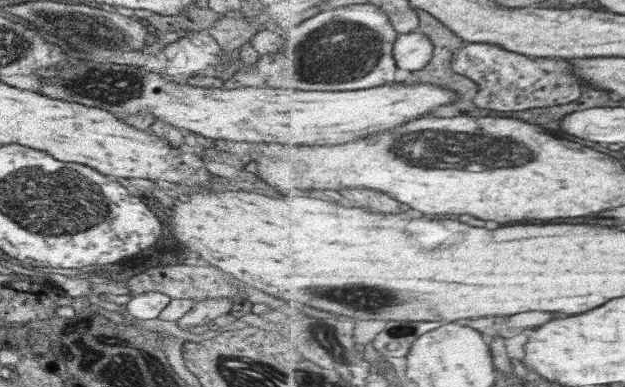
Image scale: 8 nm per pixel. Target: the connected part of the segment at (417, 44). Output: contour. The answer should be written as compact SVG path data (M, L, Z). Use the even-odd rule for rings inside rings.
M424 33L400 34L395 41L394 56L398 68L418 71L434 59L434 44Z

